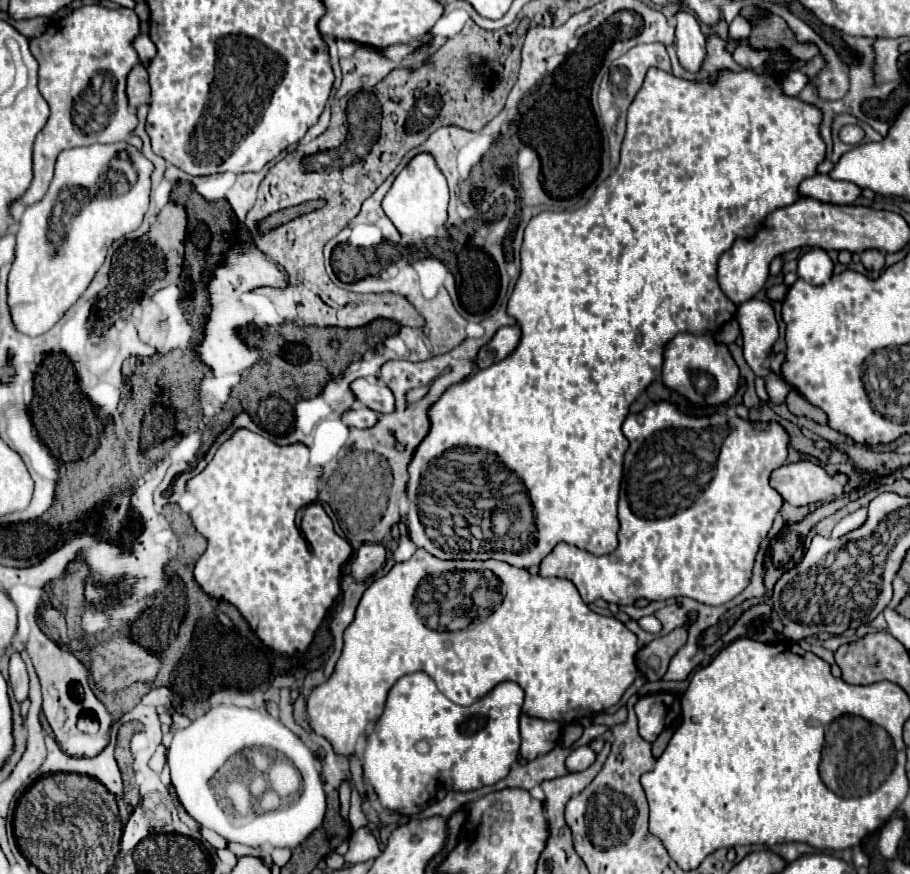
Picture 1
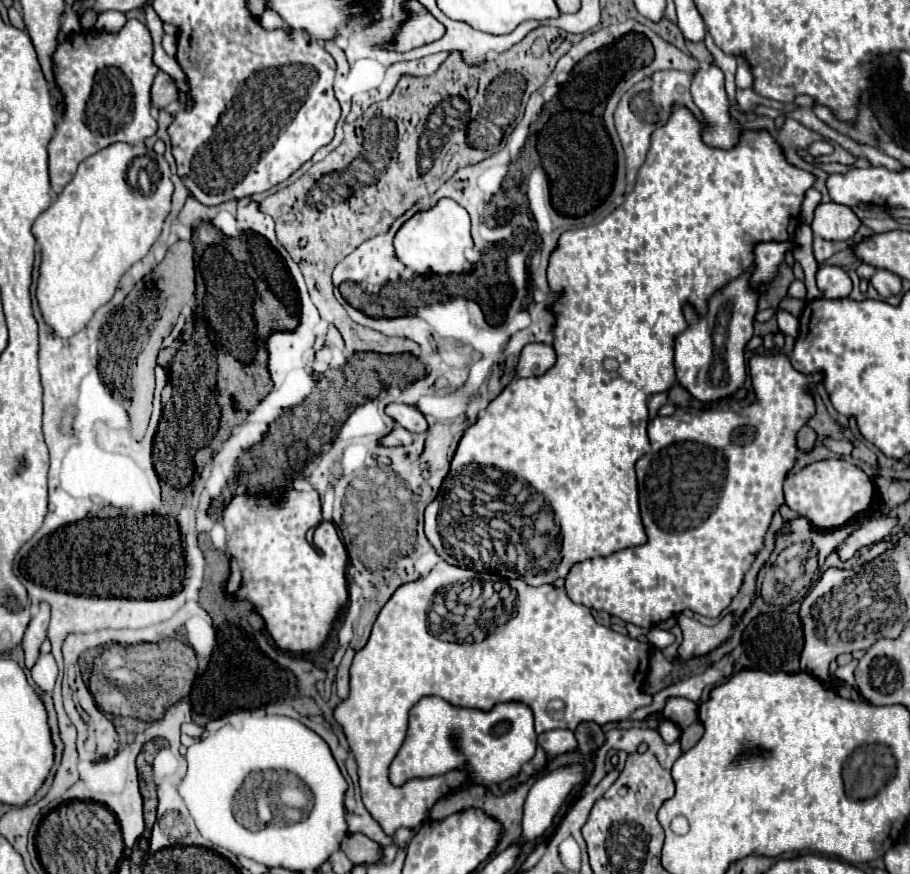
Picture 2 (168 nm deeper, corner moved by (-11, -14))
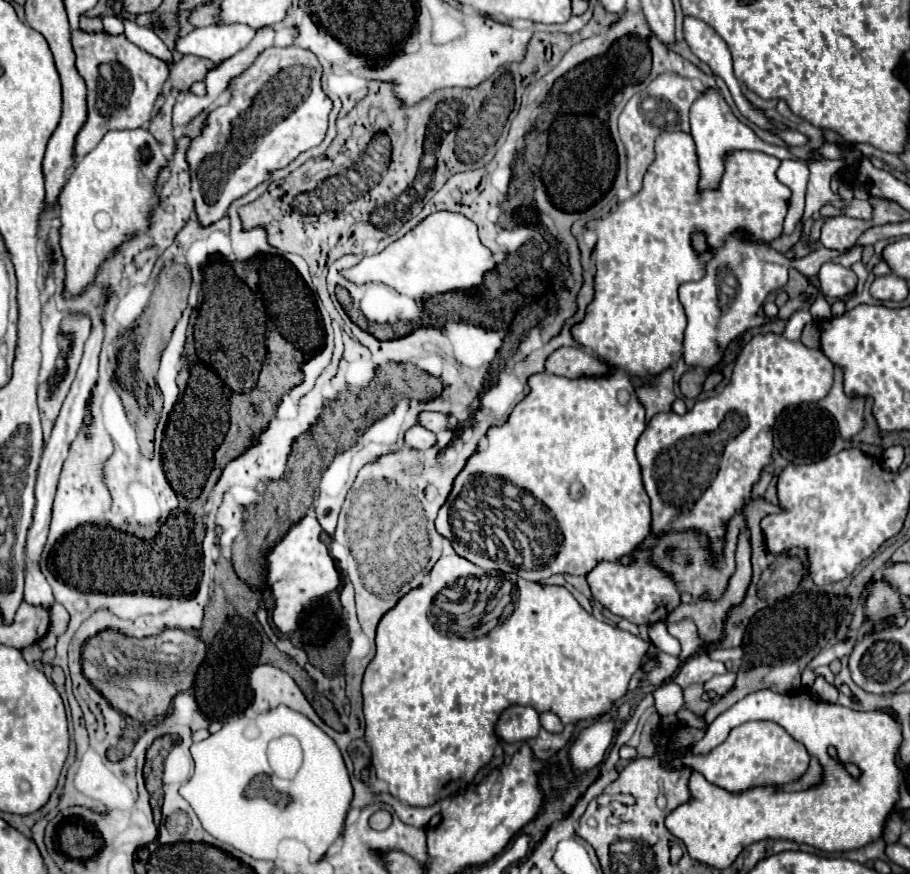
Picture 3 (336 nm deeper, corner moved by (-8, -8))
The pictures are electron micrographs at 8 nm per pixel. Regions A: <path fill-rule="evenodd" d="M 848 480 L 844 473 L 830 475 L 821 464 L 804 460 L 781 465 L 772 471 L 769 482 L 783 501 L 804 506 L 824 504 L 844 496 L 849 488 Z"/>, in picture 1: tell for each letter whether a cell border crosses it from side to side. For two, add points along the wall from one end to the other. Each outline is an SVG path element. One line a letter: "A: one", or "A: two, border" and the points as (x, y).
A: one

